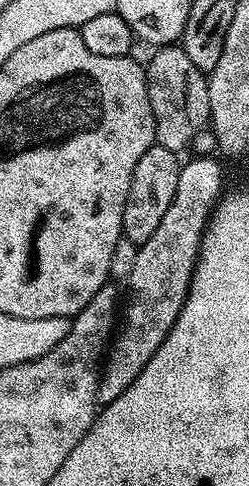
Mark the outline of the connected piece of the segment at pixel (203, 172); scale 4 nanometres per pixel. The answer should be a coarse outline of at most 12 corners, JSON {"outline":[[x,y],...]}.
{"outline":[[181,163],[100,367],[112,404],[184,308],[223,163]]}

